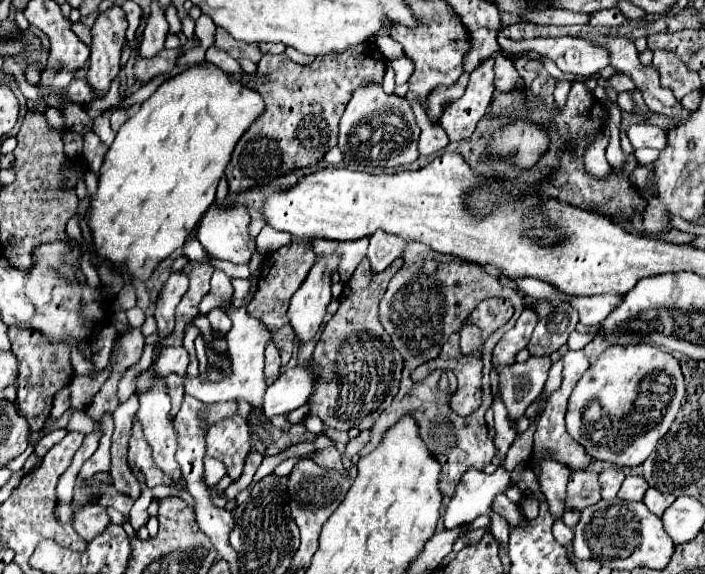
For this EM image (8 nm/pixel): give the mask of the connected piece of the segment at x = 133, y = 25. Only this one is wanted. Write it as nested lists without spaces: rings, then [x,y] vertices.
[[[125,1],[125,3],[123,3],[123,11],[125,11],[127,21],[129,21],[129,27],[127,27],[127,41],[133,41],[135,31],[137,31],[139,21],[141,21],[143,11],[141,11],[141,9],[139,9],[139,5],[137,5],[137,3],[133,3],[133,1]]]

